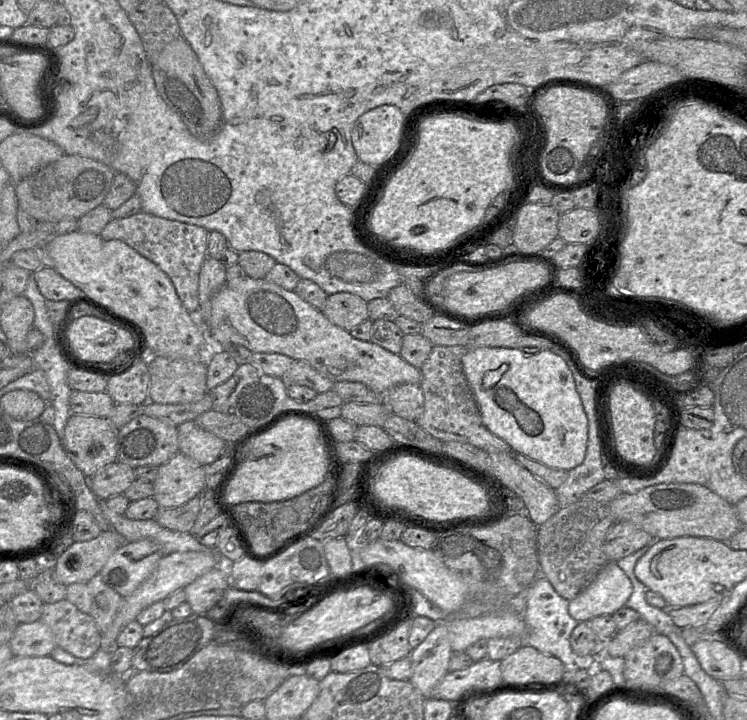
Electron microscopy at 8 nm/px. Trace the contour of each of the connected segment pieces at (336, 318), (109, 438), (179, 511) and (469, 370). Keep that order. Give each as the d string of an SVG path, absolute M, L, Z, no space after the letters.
M349 292L328 295L323 313L333 324L347 331L369 319L367 302Z
M71 414L64 428L62 446L74 465L91 478L105 465L117 461L117 430L106 417Z
M202 494L177 508L160 509L155 519L163 527L190 533L202 505Z
M500 347L469 348L462 366L484 425L508 443L513 453L567 471L584 461L588 419L573 375L560 355Z

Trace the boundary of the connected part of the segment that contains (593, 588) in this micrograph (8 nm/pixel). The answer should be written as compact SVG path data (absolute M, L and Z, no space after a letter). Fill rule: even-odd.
M611 561L569 601L569 615L578 622L589 622L601 615L613 615L626 605L632 591L628 576L616 561Z

